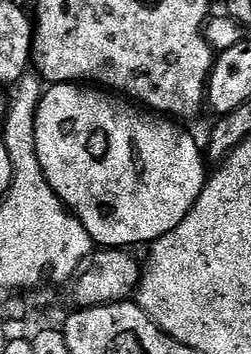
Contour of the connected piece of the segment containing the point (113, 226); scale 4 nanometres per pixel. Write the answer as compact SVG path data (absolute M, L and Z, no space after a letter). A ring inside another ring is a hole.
M56 83L43 94L36 113L36 154L40 161L40 169L44 169L44 177L48 181L48 185L52 185L52 189L73 211L74 216L84 225L84 229L99 248L134 249L137 243L149 245L160 237L164 237L164 233L172 233L172 229L176 229L176 225L180 225L180 221L184 221L184 217L188 217L192 205L198 200L206 184L208 170L206 171L207 160L204 158L203 148L201 151L197 141L182 127L185 126L179 125L173 118L151 113L149 110L143 109L133 102L123 101L105 90L91 89L89 86L76 83Z

